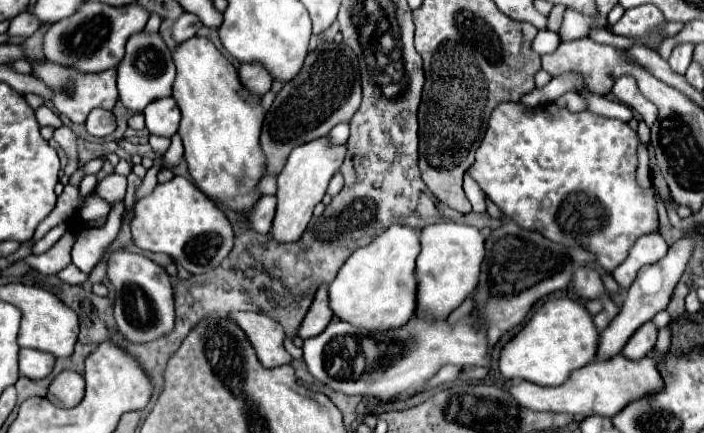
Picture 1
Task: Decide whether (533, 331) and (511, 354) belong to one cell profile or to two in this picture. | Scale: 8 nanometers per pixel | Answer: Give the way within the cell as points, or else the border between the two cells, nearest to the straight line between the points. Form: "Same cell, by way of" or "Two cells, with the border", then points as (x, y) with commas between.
Same cell, by way of (522, 344)

